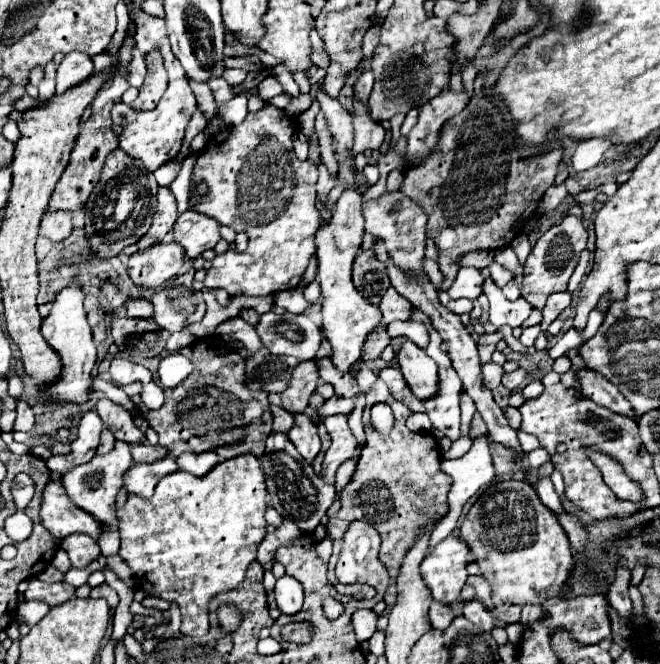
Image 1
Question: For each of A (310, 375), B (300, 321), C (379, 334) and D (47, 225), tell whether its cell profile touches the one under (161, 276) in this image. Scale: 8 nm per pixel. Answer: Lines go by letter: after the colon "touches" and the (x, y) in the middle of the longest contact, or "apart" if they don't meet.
A: apart
B: apart
C: apart
D: apart

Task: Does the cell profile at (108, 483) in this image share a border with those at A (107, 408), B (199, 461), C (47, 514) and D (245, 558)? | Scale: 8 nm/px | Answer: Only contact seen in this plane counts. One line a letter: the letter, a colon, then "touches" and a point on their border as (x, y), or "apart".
A: touches (124, 441)
B: apart
C: touches (82, 508)
D: touches (118, 531)

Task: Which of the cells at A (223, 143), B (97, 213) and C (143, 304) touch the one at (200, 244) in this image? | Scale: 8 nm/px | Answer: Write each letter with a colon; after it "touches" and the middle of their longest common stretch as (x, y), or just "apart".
A: touches (205, 213)
B: apart
C: apart

